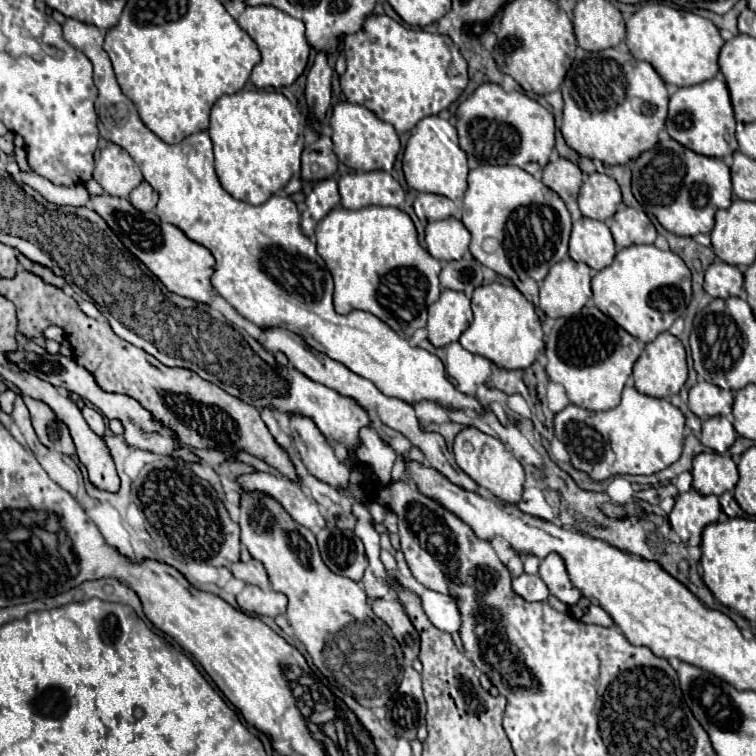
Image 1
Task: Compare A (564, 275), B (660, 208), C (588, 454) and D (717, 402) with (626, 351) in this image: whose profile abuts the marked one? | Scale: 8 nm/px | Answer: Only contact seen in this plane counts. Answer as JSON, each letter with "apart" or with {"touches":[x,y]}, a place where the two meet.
{"A":{"touches":[572,315]},"B":"apart","C":{"touches":[599,410]},"D":"apart"}

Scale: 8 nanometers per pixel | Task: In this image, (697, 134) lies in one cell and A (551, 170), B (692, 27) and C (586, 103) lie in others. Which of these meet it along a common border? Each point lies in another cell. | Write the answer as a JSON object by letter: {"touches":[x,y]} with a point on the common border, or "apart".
{"A":"apart","B":{"touches":[698,83]},"C":{"touches":[668,111]}}

